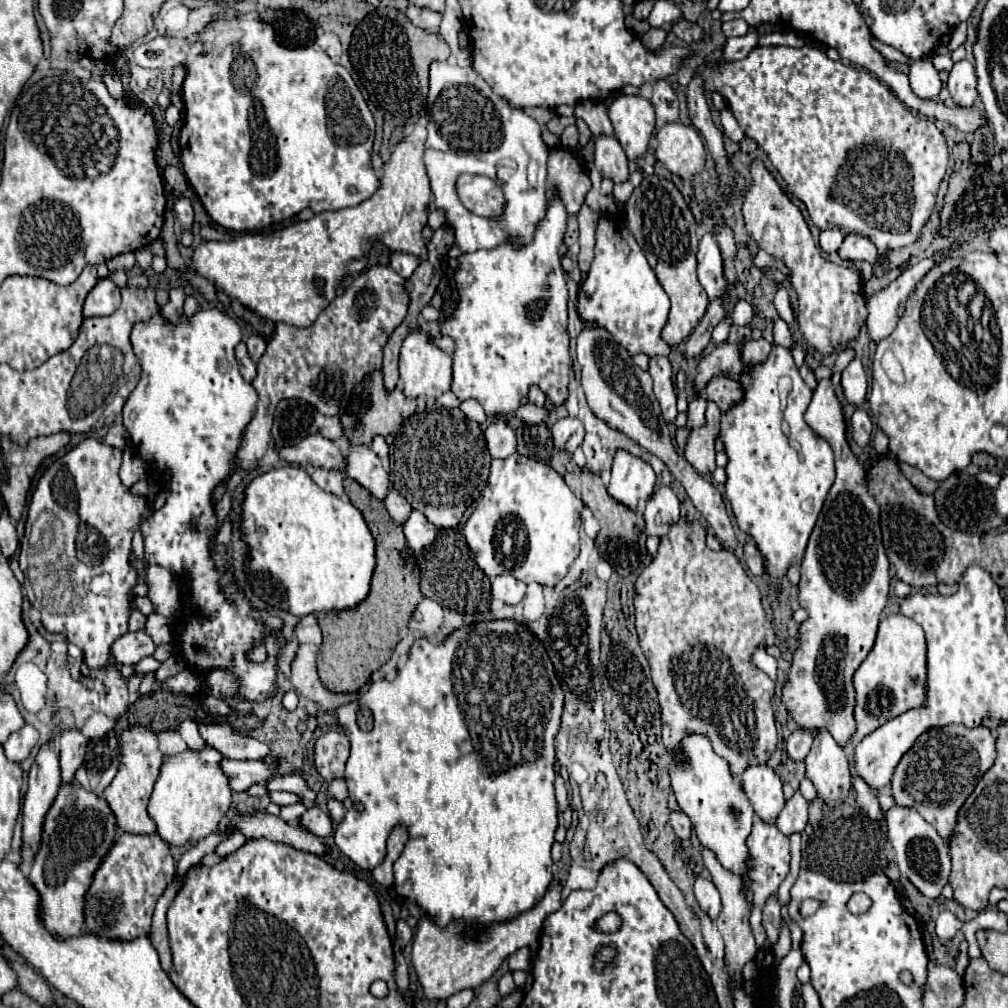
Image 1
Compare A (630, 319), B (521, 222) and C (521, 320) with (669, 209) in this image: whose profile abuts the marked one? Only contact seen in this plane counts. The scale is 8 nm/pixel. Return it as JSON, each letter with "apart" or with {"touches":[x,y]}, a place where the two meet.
{"A":{"touches":[655,277]},"B":"apart","C":"apart"}

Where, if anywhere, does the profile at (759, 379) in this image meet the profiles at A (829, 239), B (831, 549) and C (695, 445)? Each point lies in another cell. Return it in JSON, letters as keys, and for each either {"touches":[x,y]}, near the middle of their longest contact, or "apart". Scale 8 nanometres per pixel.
{"A":"apart","B":{"touches":[834,471]},"C":{"touches":[718,425]}}

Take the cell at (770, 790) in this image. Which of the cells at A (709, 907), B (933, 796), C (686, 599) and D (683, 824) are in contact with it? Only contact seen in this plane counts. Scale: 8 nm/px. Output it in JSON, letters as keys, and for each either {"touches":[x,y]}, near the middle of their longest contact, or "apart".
{"A":"apart","B":"apart","C":{"touches":[750,765]},"D":"apart"}

